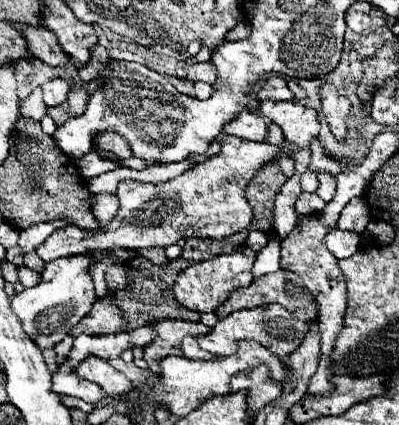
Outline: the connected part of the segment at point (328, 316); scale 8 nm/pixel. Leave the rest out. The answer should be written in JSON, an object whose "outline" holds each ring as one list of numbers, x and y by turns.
{"outline":[[301,215,299,223,295,229,281,239,281,269,297,273,305,287,313,293,313,297,319,303,319,333,321,333,321,357,319,357,319,367,317,373,311,377,307,395,327,395,331,391,331,347,335,347,335,339,339,331,343,329,343,319,345,319,345,305,347,305,347,289,345,289,345,279,339,269,339,261,323,247,323,239,327,233,331,233,335,227,329,227,325,223,319,223,319,215]]}

